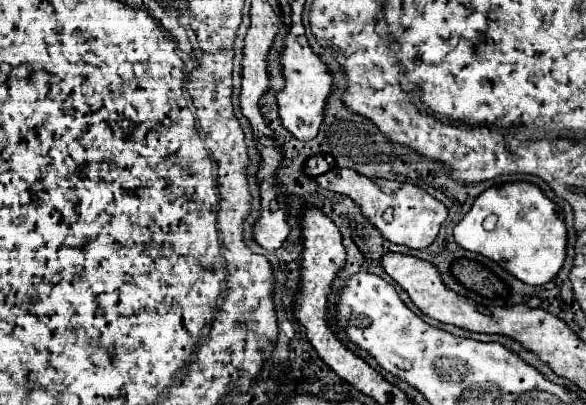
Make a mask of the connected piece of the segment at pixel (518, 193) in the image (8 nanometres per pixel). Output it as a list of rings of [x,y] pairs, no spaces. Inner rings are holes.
[[[525,181],[493,185],[483,191],[475,199],[471,211],[455,227],[453,237],[463,249],[499,263],[507,273],[527,285],[549,283],[567,255],[567,229],[559,207],[547,199],[537,185]],[[491,213],[497,215],[497,227],[485,231],[483,219]]]

